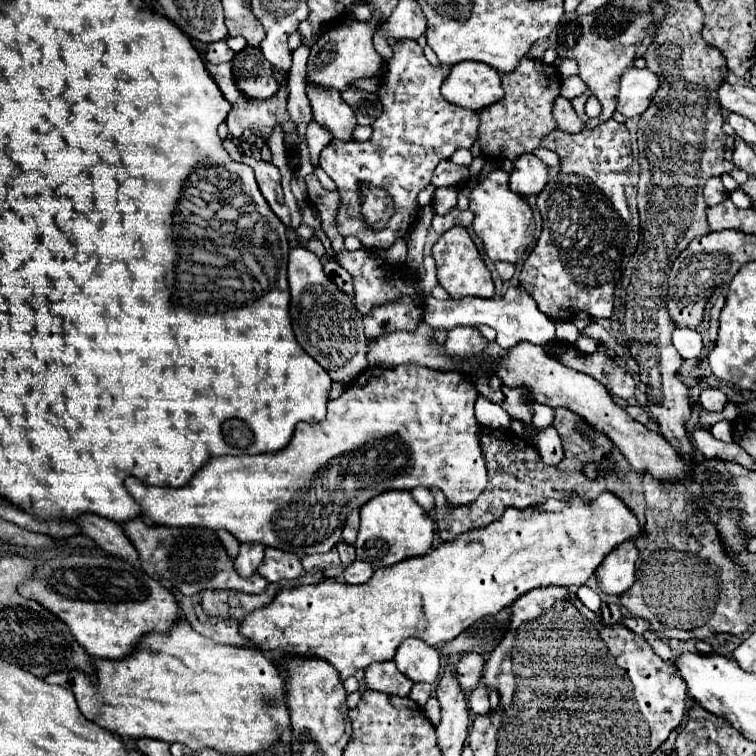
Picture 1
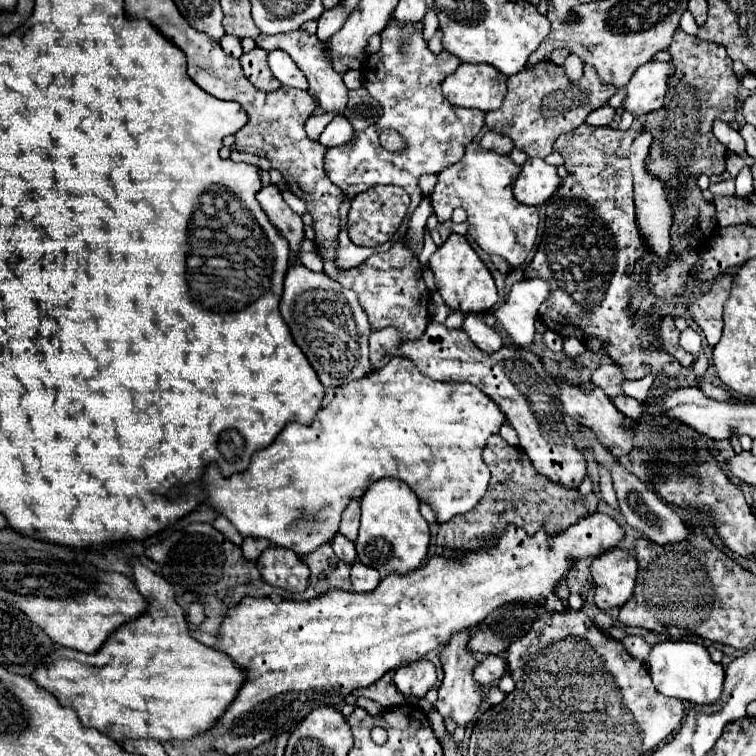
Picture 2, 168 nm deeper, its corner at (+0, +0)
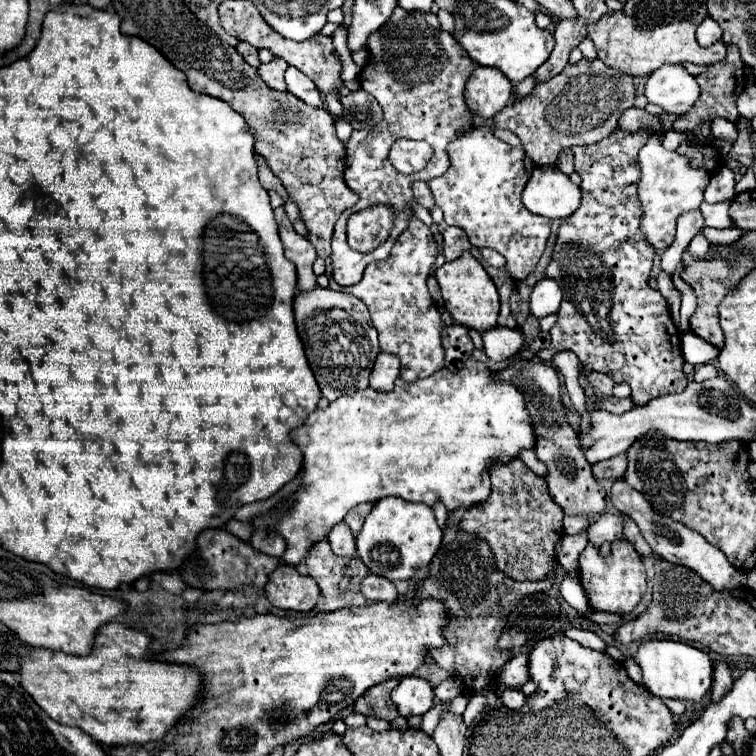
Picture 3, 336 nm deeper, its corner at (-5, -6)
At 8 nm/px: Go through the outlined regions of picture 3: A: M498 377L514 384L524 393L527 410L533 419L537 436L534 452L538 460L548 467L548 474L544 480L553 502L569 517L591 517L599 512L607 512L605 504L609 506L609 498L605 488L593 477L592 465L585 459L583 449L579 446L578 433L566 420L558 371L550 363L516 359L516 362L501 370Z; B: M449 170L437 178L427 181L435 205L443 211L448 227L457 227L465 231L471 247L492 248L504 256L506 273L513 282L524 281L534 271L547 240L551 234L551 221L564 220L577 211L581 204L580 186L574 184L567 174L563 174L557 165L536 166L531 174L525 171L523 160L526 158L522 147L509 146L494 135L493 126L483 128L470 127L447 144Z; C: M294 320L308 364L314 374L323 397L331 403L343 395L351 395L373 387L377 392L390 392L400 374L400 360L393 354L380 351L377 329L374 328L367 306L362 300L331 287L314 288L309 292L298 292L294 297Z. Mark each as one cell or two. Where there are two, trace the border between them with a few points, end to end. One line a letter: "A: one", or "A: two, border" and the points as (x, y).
A: one
B: two, border (530, 174), (521, 193), (522, 203), (531, 212), (543, 215), (551, 220)
C: two, border (380, 351), (376, 355), (368, 375), (369, 386)

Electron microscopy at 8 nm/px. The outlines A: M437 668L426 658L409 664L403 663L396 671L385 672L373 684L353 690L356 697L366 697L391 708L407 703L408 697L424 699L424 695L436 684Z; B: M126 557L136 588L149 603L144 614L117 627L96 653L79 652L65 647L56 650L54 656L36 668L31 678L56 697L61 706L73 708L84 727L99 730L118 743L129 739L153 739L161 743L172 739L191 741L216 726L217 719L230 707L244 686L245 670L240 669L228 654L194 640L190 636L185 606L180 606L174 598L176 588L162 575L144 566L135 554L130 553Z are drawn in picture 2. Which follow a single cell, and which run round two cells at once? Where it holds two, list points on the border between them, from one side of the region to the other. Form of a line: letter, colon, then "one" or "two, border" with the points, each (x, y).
A: two, border (394, 671), (393, 684), (407, 698)
B: one

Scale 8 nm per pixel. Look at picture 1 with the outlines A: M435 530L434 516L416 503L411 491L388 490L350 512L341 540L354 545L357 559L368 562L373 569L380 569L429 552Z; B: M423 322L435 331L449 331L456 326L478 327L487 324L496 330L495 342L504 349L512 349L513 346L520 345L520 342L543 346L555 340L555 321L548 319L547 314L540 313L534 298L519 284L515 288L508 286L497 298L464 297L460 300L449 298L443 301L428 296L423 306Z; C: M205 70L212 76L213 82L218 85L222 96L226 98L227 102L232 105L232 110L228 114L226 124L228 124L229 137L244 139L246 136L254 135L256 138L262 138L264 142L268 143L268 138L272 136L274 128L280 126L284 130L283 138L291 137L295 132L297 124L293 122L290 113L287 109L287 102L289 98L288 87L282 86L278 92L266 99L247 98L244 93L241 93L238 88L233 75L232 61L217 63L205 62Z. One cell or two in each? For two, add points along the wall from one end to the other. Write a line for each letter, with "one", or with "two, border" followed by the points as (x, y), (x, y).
A: two, border (359, 509), (358, 530), (353, 544)
B: one
C: one

